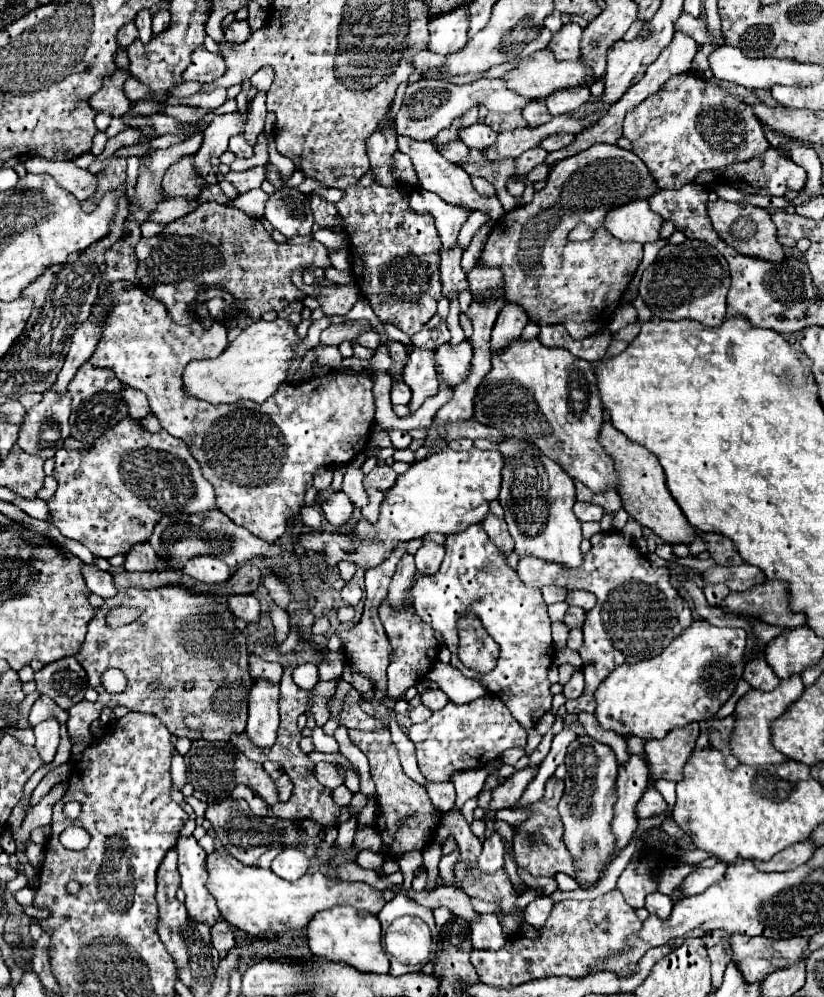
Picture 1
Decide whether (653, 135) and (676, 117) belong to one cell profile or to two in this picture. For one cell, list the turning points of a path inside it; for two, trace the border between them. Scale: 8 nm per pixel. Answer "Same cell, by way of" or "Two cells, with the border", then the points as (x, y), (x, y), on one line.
Same cell, by way of (666, 130)

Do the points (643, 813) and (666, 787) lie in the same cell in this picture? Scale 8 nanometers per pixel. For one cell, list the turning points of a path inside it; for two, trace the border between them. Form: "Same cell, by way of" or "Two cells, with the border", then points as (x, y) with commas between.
Two cells, with the border (649, 786), (655, 787), (662, 794), (662, 797), (664, 797), (664, 799), (666, 800), (666, 803), (668, 803), (669, 808), (672, 809)

